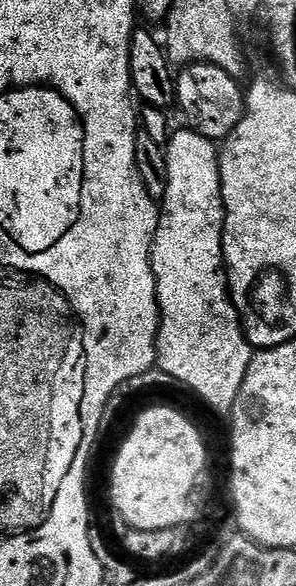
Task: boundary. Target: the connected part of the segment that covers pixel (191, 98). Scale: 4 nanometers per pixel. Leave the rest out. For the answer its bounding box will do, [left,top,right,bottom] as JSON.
[177,62,246,143]

